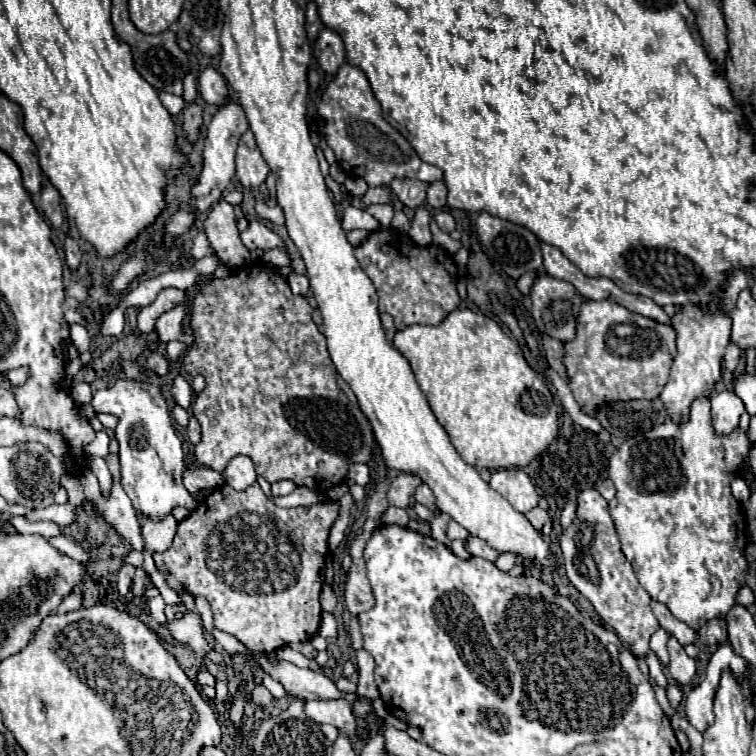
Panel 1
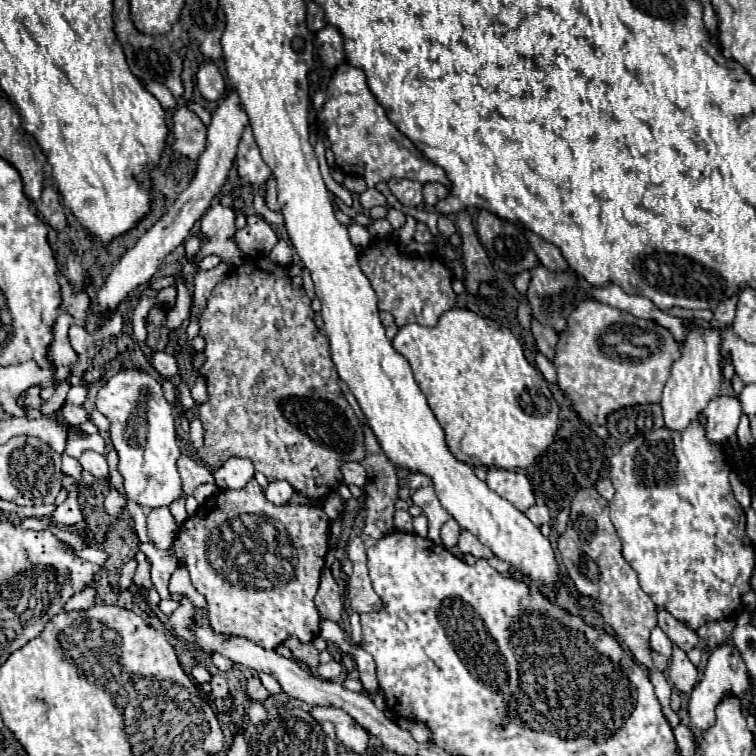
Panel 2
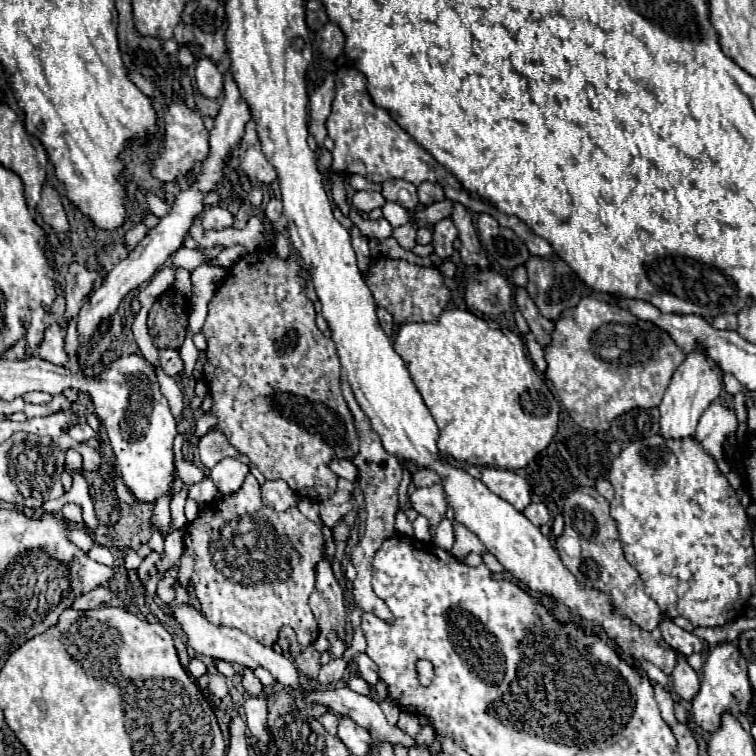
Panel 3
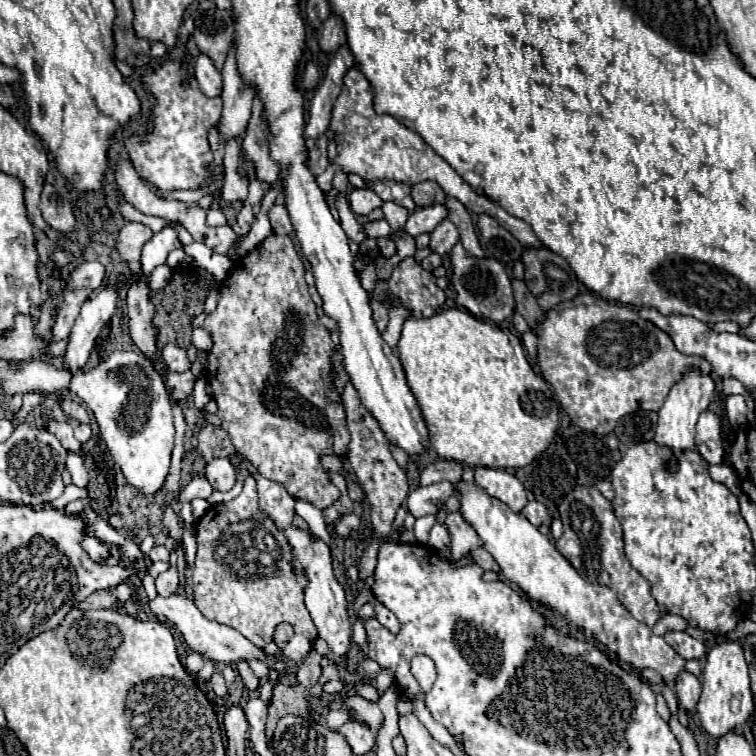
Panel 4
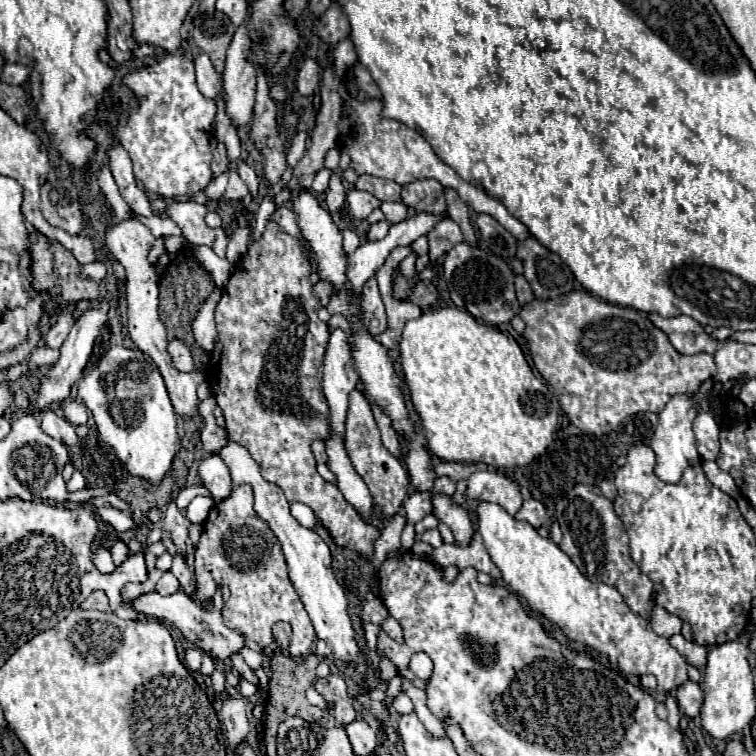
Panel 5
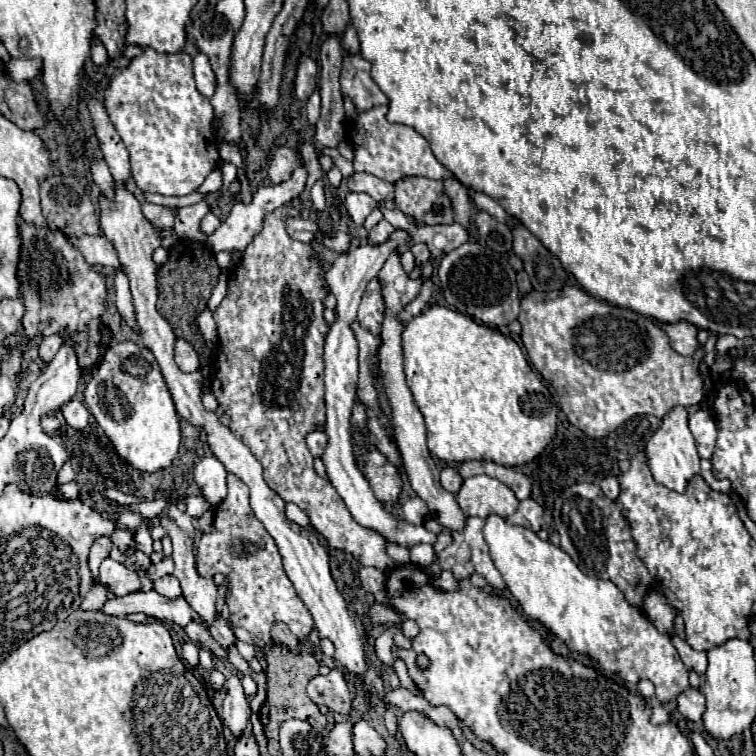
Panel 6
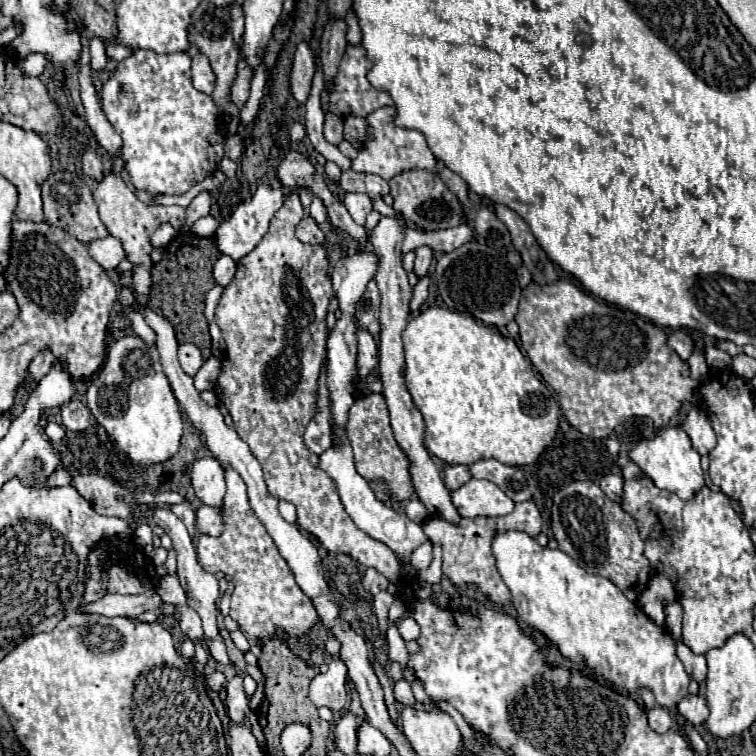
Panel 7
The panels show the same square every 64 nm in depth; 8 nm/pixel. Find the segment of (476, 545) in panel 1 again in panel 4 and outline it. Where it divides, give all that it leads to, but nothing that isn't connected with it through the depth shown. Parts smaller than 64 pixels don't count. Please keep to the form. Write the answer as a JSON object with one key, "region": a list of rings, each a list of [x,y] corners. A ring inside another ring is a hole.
{"region":[[[454,512],[446,518],[446,526],[450,530],[452,536],[452,544],[450,544],[450,552],[452,552],[452,560],[460,560],[464,558],[468,552],[476,550],[482,546],[478,534],[474,532],[474,528],[470,528],[470,524],[466,524],[466,520],[462,520],[460,512]]]}

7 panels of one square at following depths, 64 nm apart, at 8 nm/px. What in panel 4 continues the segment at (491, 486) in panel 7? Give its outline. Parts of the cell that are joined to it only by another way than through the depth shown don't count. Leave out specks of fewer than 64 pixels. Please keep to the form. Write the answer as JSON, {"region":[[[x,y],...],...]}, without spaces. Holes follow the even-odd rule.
{"region":[[[476,468],[474,482],[486,490],[490,496],[508,504],[514,512],[520,512],[526,506],[526,488],[524,484],[506,470],[494,468]]]}

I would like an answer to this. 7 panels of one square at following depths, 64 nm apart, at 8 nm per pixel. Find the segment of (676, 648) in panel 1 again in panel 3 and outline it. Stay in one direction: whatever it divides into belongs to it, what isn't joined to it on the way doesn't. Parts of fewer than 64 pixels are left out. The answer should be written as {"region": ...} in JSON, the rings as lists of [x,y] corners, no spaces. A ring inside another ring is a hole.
{"region":[[[676,652],[676,656],[678,656],[678,662],[676,662],[676,668],[672,672],[672,688],[682,700],[692,700],[700,688],[698,674],[690,668],[684,654]]]}

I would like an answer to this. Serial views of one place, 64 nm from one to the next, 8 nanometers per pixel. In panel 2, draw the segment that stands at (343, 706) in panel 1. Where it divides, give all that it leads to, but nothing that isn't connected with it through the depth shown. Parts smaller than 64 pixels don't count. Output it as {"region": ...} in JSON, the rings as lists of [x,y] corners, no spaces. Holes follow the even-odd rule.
{"region":[[[312,706],[310,716],[316,722],[332,722],[338,740],[346,744],[346,748],[350,748],[356,754],[366,754],[370,736],[348,712],[334,706]]]}

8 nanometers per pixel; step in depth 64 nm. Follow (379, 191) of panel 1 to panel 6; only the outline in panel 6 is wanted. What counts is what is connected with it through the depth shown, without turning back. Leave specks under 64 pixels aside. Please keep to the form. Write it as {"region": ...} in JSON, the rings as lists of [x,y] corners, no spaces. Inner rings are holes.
{"region":[[[350,192],[350,194],[346,196],[346,200],[344,200],[344,206],[346,206],[350,218],[354,220],[354,224],[356,224],[356,226],[362,226],[364,220],[366,220],[366,216],[378,206],[378,202],[376,202],[372,196],[368,196],[368,194]]]}

